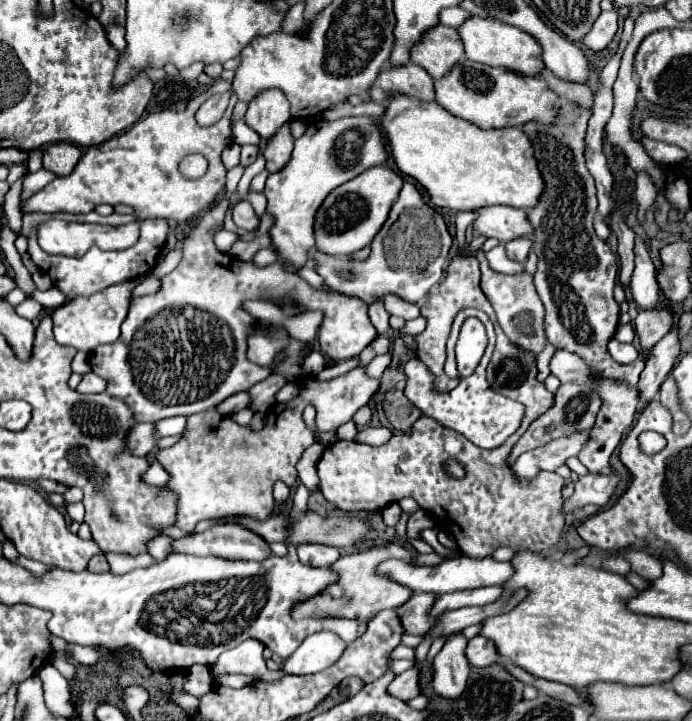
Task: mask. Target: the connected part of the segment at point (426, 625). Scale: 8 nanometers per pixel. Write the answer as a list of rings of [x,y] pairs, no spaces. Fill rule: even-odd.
[[[416,593],[398,609],[406,633],[424,635],[430,629],[430,609],[434,607],[436,597],[438,595],[434,593]]]

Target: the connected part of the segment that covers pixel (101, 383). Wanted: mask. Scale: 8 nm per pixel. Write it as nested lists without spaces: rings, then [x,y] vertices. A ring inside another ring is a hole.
[[[86,373],[82,383],[78,385],[80,393],[102,393],[106,389],[106,381],[102,377],[98,377],[96,373]]]

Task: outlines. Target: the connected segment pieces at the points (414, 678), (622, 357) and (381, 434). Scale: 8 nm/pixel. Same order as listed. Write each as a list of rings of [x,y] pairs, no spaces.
[[[412,667],[404,671],[402,675],[396,675],[396,679],[390,683],[390,693],[394,697],[400,697],[402,701],[410,701],[418,697],[420,691],[420,669]]]
[[[612,339],[608,343],[608,351],[610,355],[618,361],[618,363],[632,363],[636,357],[638,357],[638,351],[632,343],[620,343],[616,339]]]
[[[364,427],[364,429],[360,429],[360,431],[356,433],[354,441],[358,441],[358,443],[370,443],[370,445],[380,445],[380,443],[388,441],[390,435],[392,435],[392,433],[390,433],[386,427],[378,427],[378,429]]]

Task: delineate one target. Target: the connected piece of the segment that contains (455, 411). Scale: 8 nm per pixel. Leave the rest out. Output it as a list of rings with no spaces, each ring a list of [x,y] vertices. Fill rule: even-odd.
[[[462,309],[456,319],[454,319],[454,325],[452,325],[452,331],[450,331],[450,337],[448,337],[448,359],[446,359],[446,367],[444,367],[444,373],[448,377],[458,377],[458,369],[456,369],[456,357],[454,357],[454,345],[456,345],[456,339],[458,339],[458,331],[460,331],[460,325],[466,317],[470,315],[476,315],[476,317],[482,317],[482,323],[486,325],[486,333],[488,333],[488,347],[486,347],[486,353],[480,361],[480,365],[476,367],[476,371],[462,379],[460,385],[452,391],[446,391],[446,393],[440,393],[436,391],[436,387],[432,385],[434,383],[434,375],[430,373],[428,367],[424,367],[424,363],[420,363],[418,359],[412,359],[406,363],[406,377],[408,377],[408,383],[406,383],[406,389],[404,389],[404,395],[422,411],[422,415],[426,417],[432,417],[436,419],[440,425],[448,427],[448,429],[454,429],[456,433],[464,435],[466,439],[470,439],[474,445],[478,447],[484,447],[484,449],[492,449],[492,447],[498,447],[502,445],[518,427],[520,427],[520,417],[524,415],[524,405],[504,397],[504,395],[498,395],[490,389],[488,381],[486,381],[486,365],[492,357],[492,349],[494,349],[494,325],[492,321],[488,319],[488,315],[484,311],[478,311],[478,309]]]

